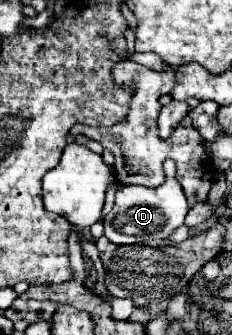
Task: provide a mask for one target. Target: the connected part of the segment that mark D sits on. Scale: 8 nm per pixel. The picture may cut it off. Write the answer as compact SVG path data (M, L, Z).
M167 178L157 188L145 186L119 186L113 210L103 218L105 236L113 244L145 244L155 238L167 238L177 226L183 224L189 212L187 198L175 178Z

